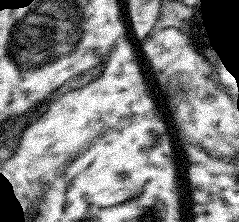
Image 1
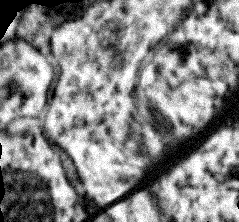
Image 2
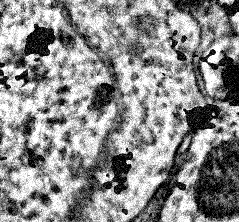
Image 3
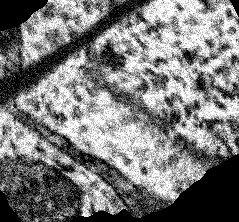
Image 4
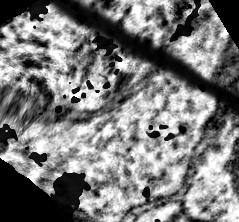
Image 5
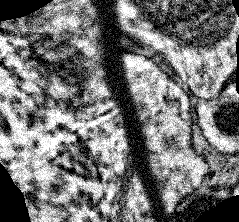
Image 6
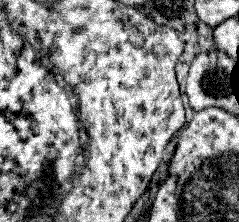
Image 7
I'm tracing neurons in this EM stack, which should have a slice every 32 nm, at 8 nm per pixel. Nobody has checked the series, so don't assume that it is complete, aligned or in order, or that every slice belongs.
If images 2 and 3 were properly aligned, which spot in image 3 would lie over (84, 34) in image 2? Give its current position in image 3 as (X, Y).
(172, 22)

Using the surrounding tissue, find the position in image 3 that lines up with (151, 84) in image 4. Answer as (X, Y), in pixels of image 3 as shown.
(78, 135)

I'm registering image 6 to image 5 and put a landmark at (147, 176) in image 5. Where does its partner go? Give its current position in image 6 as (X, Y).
(166, 118)

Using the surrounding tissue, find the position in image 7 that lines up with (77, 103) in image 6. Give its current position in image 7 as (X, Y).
(46, 163)

